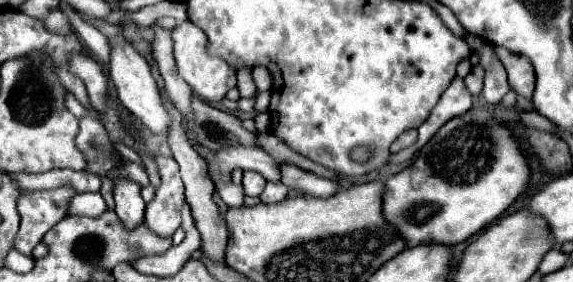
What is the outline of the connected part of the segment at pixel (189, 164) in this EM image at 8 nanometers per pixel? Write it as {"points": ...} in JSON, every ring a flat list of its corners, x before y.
{"points":[[162,91,162,103,164,107,168,109,170,113,170,127,168,127,168,145,172,149,172,157,176,159,176,163,180,165,180,175,182,175,182,181,184,181,184,187,186,187,186,201,190,203,192,207,192,215,194,215,194,221,196,221,196,227,202,235,202,253,214,261,214,263,222,263,226,265,224,261,224,253,226,253,226,243,228,243,228,227,226,227,226,221,224,217,220,215,216,203,212,201,212,193,214,193,214,183,210,181,208,177,208,165,206,161,198,155,198,151,190,145,184,129,182,129,182,115,178,113,178,109,170,103,168,95]]}

